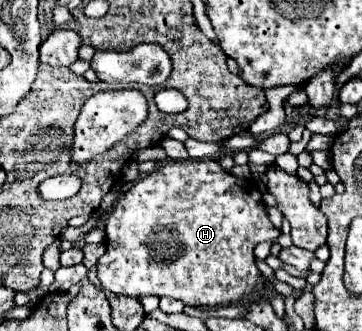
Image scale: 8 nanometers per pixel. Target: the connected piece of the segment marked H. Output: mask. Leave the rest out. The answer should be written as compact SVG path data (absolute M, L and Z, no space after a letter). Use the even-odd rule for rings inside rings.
M187 159L187 161L171 161L163 167L159 167L157 171L149 173L147 177L143 177L141 181L137 181L129 191L121 193L117 197L117 203L113 205L115 209L107 215L105 219L105 255L97 261L97 277L101 281L101 285L117 295L129 295L129 297L139 297L139 295L157 295L157 297L173 297L183 301L185 305L193 305L193 307L215 307L215 305L223 305L223 303L231 303L231 301L239 301L243 297L249 297L251 293L261 293L263 291L263 277L255 265L255 257L253 257L253 249L255 245L259 245L261 241L275 241L281 231L277 231L273 227L273 223L267 217L267 209L263 205L263 197L255 185L255 181L251 179L243 179L243 177L235 177L227 171L223 171L215 161L207 159L207 161L195 161L195 159Z

